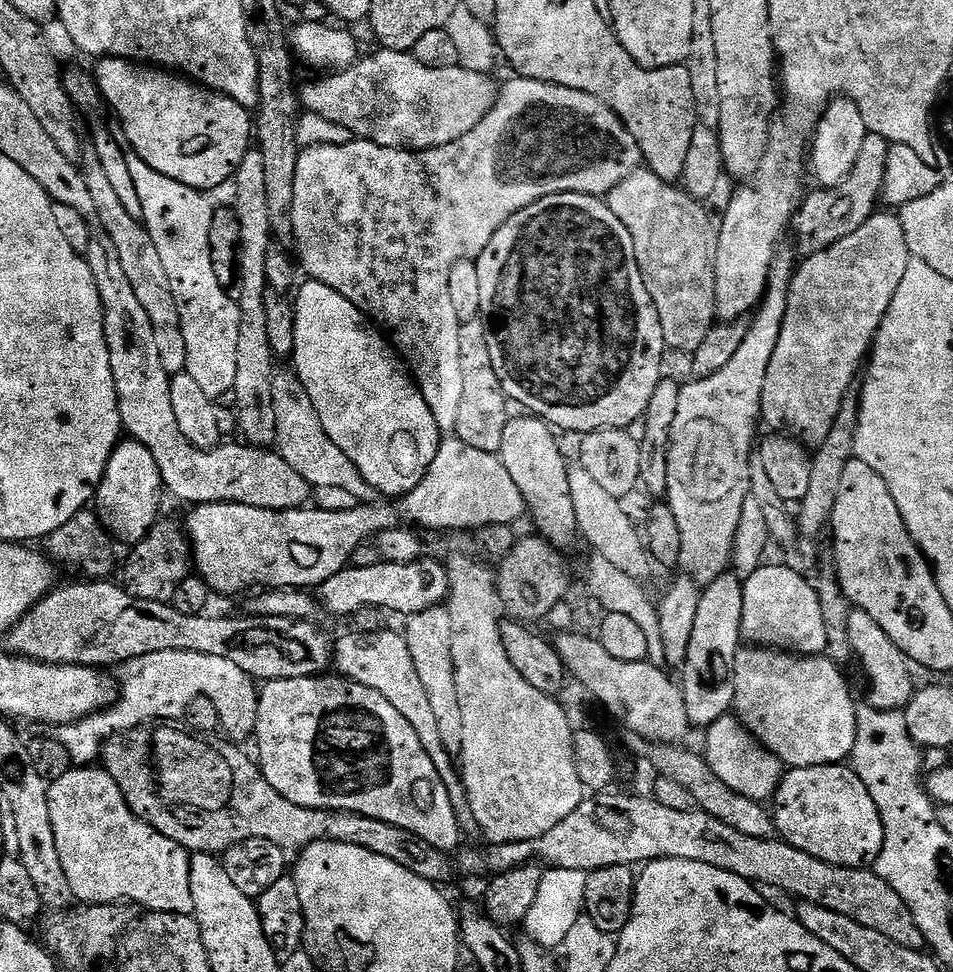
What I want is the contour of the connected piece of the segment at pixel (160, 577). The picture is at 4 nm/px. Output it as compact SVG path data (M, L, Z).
M161 518L154 527L142 538L142 542L131 545L128 561L123 561L124 580L122 586L134 598L146 602L172 601L182 582L190 576L194 568L194 553L187 531L176 520Z

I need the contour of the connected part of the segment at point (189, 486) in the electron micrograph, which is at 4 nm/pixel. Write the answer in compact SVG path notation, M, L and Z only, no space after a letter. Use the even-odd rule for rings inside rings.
M101 226L92 228L86 259L94 274L94 282L98 282L98 294L102 298L106 346L110 350L110 366L114 370L114 386L118 394L120 423L123 431L131 439L142 442L142 446L154 454L154 460L158 462L158 468L164 478L165 489L169 493L172 491L178 499L185 500L188 506L245 504L275 512L305 507L311 501L308 499L314 495L314 489L311 484L308 484L306 478L302 478L302 474L298 474L298 470L294 470L294 466L290 466L290 462L280 457L279 451L254 448L244 442L228 445L225 443L223 446L207 450L195 448L186 438L186 434L178 430L178 418L174 418L174 402L170 400L172 376L162 364L157 339L154 336L154 326L150 322L149 315L146 314L145 307L138 302L138 297L134 294L133 287L130 286L130 281L125 275L125 268L122 266L118 250L111 241L110 234Z

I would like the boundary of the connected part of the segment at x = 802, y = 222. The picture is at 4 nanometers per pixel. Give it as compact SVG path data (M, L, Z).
M869 132L867 138L862 141L862 151L854 162L854 170L842 178L842 182L833 188L817 187L803 197L797 209L794 220L794 232L796 228L796 250L801 259L808 259L814 254L825 252L834 243L846 238L858 230L859 226L875 215L878 202L881 203L886 178L886 158L890 145L882 134Z

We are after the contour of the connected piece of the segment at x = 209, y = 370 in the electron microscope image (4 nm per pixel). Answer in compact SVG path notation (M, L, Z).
M134 151L128 152L126 166L130 166L134 186L138 186L138 198L142 198L142 221L166 266L177 300L188 355L186 375L194 378L202 394L210 398L229 395L238 378L240 306L233 297L232 300L228 297L229 289L220 285L214 270L210 254L214 204L205 193L182 186L182 182L174 182L166 174L158 174L158 170L152 170Z

